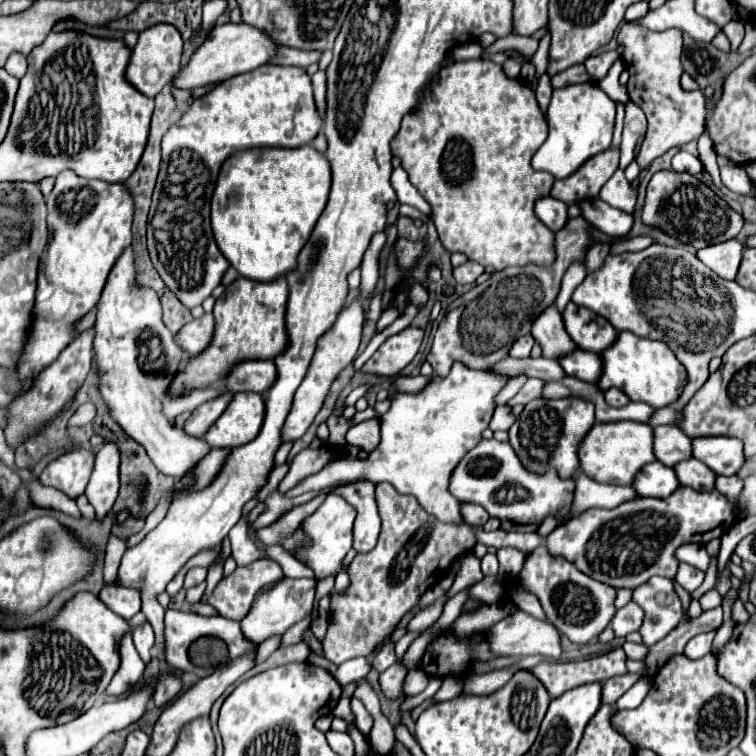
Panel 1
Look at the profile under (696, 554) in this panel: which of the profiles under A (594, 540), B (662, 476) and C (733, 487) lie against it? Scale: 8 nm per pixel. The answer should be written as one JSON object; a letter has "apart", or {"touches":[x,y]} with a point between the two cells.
{"A":{"touches":[682,544]},"B":"apart","C":"apart"}

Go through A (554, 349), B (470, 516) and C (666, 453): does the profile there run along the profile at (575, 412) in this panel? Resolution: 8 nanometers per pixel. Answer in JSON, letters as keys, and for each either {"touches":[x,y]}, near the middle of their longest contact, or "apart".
{"A":"apart","B":"apart","C":"apart"}

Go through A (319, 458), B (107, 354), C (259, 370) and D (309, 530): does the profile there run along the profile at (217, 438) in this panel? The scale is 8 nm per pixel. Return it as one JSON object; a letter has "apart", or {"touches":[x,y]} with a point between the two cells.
{"A":"apart","B":{"touches":[206,442]},"C":{"touches":[250,391]},"D":"apart"}

